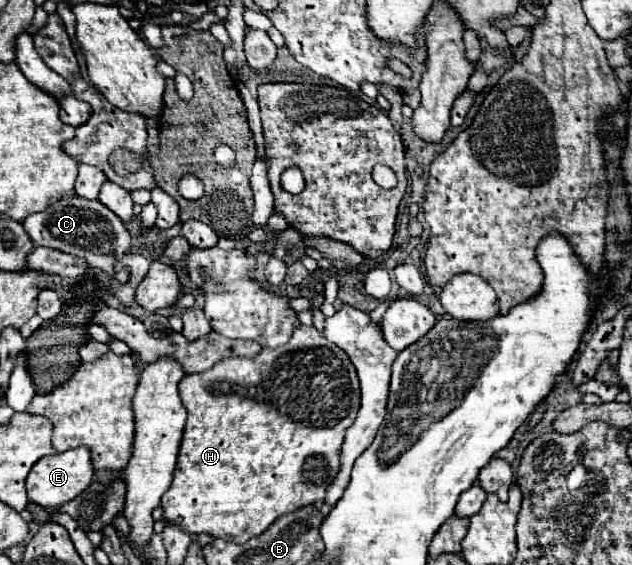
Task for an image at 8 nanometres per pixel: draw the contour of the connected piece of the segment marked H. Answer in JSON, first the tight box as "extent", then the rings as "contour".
{"extent":[162,326,360,542],"contour":[[[298,326],[288,340],[288,344],[280,348],[264,348],[256,358],[224,358],[214,368],[200,372],[200,374],[188,374],[180,382],[180,398],[184,408],[188,410],[188,420],[184,426],[184,436],[178,452],[178,462],[174,470],[174,480],[170,488],[162,496],[162,508],[164,508],[164,520],[178,522],[188,534],[202,534],[208,532],[214,538],[222,538],[226,542],[246,542],[258,534],[262,534],[278,516],[294,512],[306,504],[324,500],[326,488],[332,484],[334,476],[338,474],[338,462],[340,462],[340,446],[344,440],[346,430],[350,424],[354,424],[360,404],[360,384],[356,376],[356,368],[352,366],[350,358],[344,350],[340,350],[336,344],[328,342],[324,336],[316,332],[314,326]]]}

